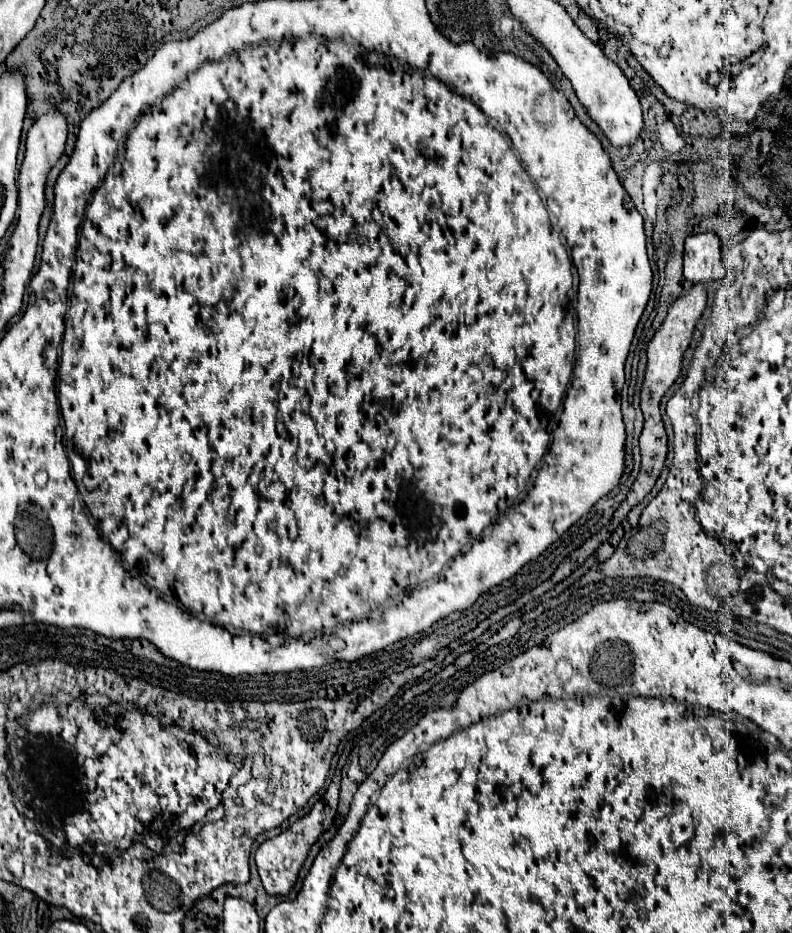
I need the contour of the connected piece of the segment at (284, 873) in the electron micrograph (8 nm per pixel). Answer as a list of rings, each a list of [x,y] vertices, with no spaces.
[[[344,753],[340,757],[329,787],[327,787],[327,791],[323,793],[325,805],[327,805],[331,811],[323,811],[323,799],[321,799],[321,803],[313,805],[307,815],[303,815],[301,819],[297,819],[297,821],[295,821],[291,827],[287,827],[283,833],[279,833],[277,837],[265,839],[265,841],[259,845],[259,849],[257,849],[257,853],[255,853],[255,863],[257,863],[257,871],[259,871],[259,877],[261,877],[261,883],[263,883],[263,889],[265,889],[267,895],[279,897],[279,895],[287,895],[287,893],[291,891],[291,887],[293,887],[295,881],[297,881],[297,873],[299,873],[303,861],[307,859],[309,847],[319,839],[319,835],[321,835],[323,831],[327,831],[327,829],[333,825],[333,819],[335,819],[335,813],[337,813],[341,772],[343,766],[346,764],[347,755],[347,753]]]

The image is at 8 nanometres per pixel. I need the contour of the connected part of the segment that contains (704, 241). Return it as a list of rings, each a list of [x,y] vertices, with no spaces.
[[[715,231],[689,235],[685,239],[683,275],[691,283],[705,283],[725,277],[721,245]]]

